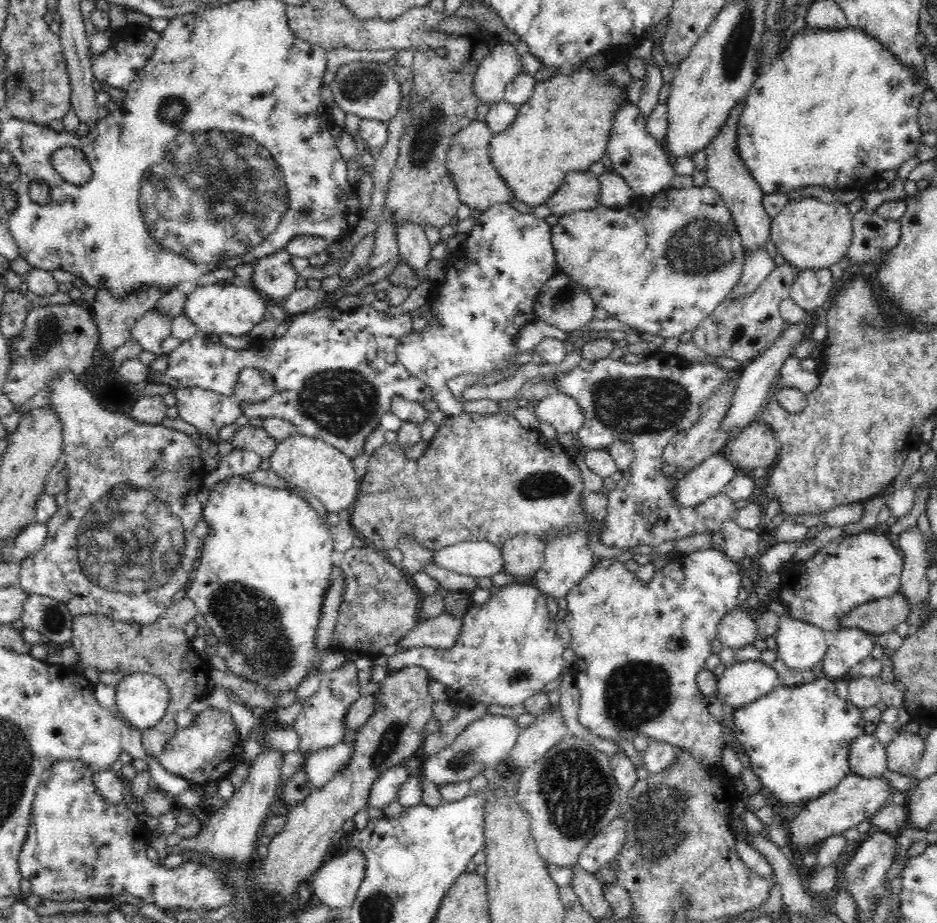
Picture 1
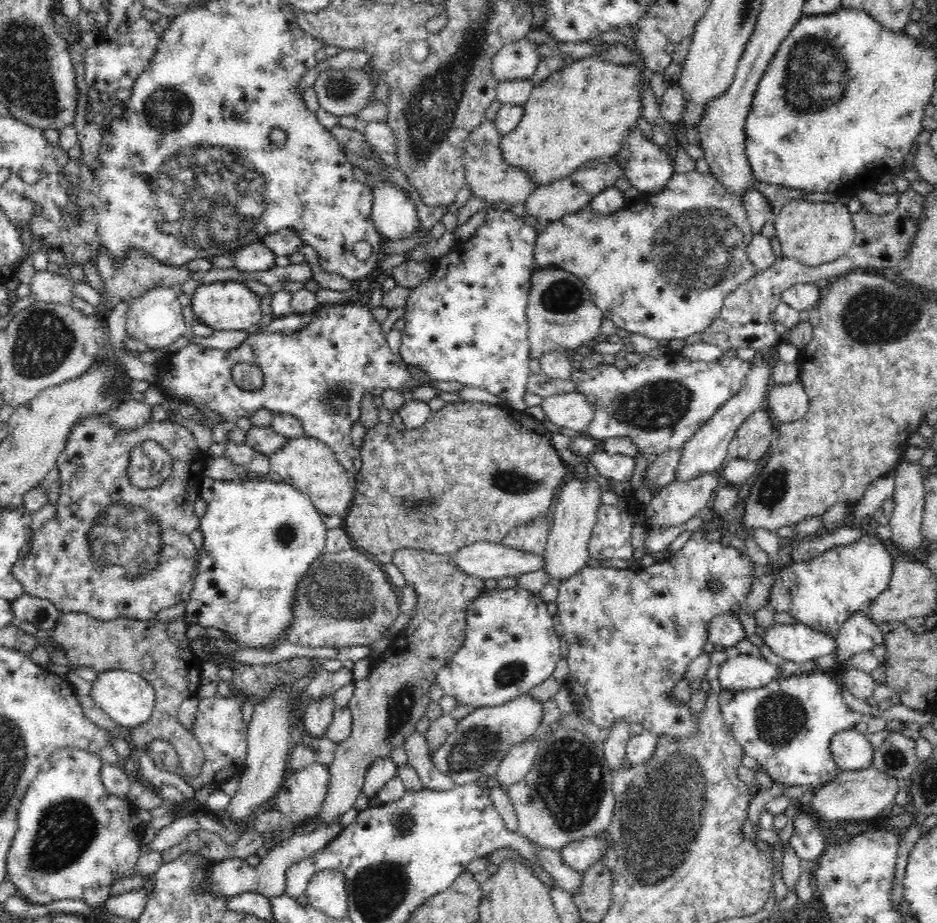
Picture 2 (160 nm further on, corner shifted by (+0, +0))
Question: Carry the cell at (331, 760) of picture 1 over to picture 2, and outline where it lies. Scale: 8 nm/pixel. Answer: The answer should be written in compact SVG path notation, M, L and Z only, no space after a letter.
M310 764L304 770L293 771L277 792L278 811L293 824L310 821L322 809L329 783L329 769L325 764Z

